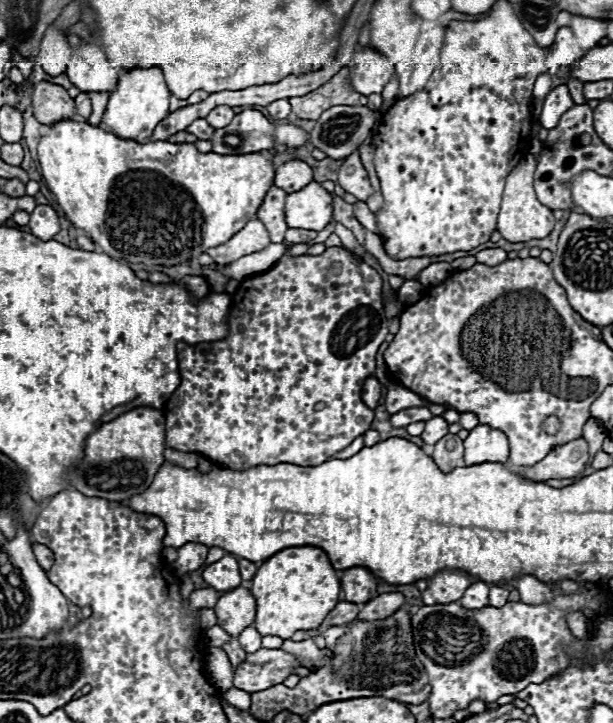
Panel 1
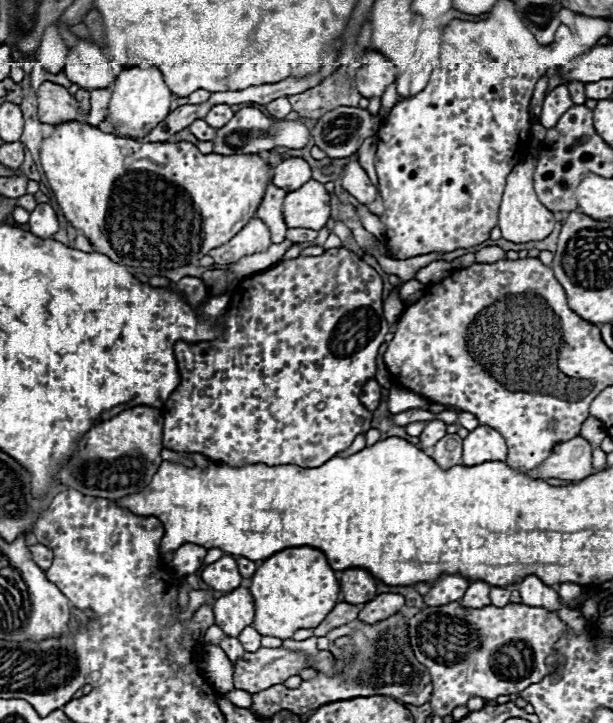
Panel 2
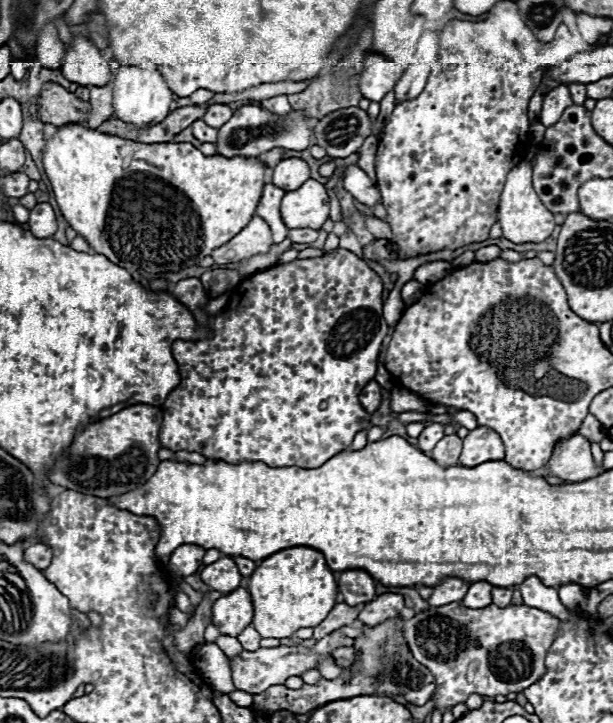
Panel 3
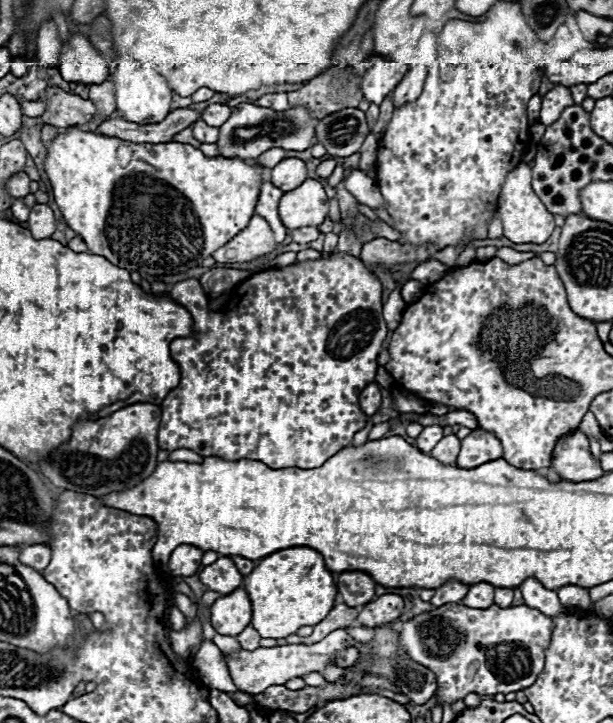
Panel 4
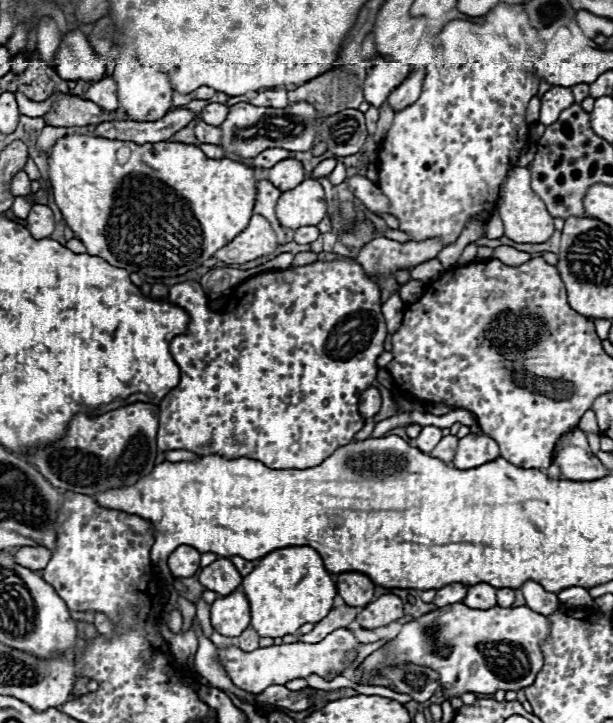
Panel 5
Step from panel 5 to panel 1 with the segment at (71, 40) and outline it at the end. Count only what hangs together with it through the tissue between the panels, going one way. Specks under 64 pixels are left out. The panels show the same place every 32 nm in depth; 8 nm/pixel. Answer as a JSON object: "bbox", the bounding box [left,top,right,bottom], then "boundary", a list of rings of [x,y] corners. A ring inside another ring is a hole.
{"bbox":[66,44,118,92],"boundary":[[[82,44],[66,66],[66,76],[80,92],[108,92],[118,86],[118,70],[110,66],[98,46]]]}

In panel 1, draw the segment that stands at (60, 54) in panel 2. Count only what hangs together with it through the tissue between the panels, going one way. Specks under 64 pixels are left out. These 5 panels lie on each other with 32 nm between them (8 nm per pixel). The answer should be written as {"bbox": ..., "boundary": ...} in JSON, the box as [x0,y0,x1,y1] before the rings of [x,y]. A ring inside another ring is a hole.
{"bbox":[38,26,74,76],"boundary":[[[54,26],[46,30],[46,36],[40,44],[38,64],[48,76],[62,76],[66,72],[66,64],[70,62],[74,50],[70,48],[64,34],[60,34]]]}

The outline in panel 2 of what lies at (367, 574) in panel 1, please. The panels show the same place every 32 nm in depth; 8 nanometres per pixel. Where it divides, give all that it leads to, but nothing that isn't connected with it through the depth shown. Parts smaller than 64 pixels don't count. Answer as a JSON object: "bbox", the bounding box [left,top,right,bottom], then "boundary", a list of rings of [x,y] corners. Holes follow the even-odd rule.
{"bbox":[340,568,376,604],"boundary":[[[350,568],[340,576],[340,590],[348,604],[366,604],[376,596],[376,578],[364,568]]]}

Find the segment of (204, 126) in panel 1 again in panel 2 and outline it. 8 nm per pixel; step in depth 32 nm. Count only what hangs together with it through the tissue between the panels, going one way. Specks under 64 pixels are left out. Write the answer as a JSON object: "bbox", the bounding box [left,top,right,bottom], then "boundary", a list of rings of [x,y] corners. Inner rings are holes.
{"bbox":[196,120,214,140],"boundary":[[[196,120],[196,138],[198,140],[212,140],[214,138],[214,128],[210,128],[204,120]]]}

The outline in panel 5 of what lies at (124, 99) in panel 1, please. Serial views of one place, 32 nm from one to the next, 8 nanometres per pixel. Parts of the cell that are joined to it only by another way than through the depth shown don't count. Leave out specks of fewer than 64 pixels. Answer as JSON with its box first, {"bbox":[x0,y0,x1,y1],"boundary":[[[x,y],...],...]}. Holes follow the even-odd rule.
{"bbox":[112,48,172,122],"boundary":[[[124,48],[120,54],[114,74],[112,74],[116,88],[118,88],[118,110],[126,114],[134,122],[156,122],[164,118],[172,106],[172,86],[166,74],[158,72],[156,68],[140,66],[140,62],[132,56],[130,48]]]}

